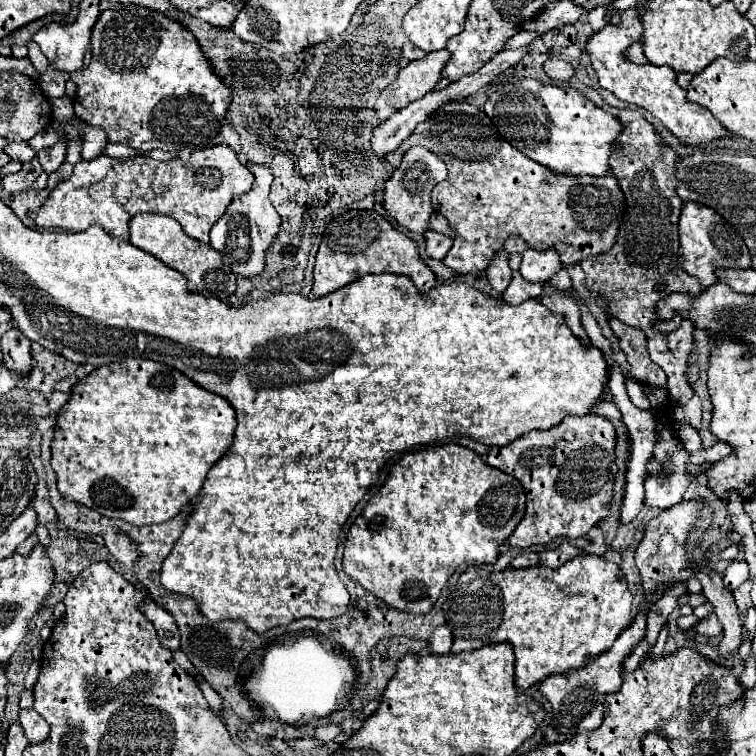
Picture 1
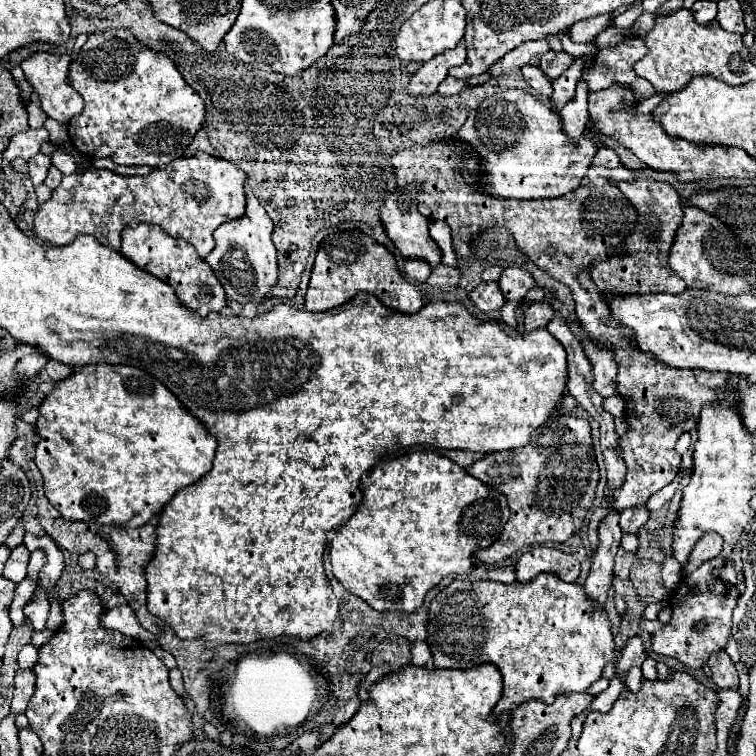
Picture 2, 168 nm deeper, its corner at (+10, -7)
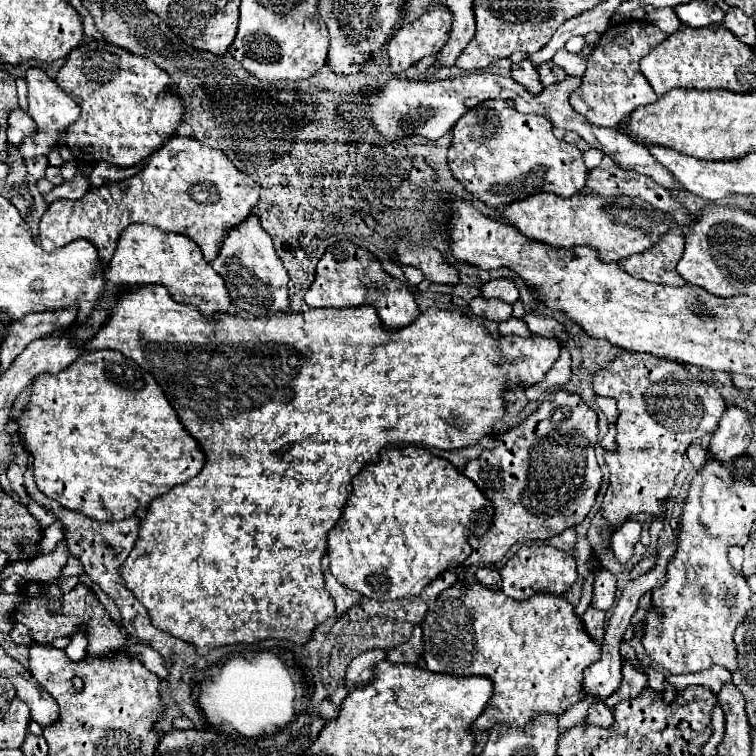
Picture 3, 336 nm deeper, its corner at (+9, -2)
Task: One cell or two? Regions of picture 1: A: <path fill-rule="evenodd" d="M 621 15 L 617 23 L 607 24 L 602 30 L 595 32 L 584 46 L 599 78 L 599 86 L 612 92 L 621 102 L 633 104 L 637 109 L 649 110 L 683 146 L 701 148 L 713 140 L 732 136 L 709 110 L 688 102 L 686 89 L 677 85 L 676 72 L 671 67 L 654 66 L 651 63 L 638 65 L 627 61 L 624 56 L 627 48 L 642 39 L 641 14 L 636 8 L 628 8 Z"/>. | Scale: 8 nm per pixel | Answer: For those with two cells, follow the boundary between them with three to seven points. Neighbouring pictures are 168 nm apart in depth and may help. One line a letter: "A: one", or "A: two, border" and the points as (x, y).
A: one

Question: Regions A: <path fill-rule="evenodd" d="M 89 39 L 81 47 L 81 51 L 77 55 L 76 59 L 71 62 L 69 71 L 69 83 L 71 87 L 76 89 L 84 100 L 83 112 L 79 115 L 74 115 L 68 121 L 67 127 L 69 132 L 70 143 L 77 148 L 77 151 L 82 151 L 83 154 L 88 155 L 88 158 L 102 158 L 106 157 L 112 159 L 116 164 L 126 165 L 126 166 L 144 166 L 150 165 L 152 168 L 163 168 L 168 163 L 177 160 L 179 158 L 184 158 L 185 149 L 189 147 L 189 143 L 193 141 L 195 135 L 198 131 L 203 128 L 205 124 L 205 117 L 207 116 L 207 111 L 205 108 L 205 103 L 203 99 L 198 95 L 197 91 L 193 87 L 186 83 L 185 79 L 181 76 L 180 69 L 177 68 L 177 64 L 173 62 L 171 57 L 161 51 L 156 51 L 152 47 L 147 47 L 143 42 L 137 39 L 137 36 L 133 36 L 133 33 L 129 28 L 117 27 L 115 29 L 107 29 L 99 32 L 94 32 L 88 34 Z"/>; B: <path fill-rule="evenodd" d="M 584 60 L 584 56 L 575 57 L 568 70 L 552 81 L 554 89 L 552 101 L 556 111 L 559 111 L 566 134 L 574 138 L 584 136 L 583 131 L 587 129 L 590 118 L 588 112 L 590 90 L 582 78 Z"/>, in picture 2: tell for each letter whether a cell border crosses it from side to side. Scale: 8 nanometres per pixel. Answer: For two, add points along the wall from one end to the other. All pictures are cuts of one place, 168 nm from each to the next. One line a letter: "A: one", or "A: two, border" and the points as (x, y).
A: one
B: two, border (582, 78), (576, 84), (572, 96), (558, 110)

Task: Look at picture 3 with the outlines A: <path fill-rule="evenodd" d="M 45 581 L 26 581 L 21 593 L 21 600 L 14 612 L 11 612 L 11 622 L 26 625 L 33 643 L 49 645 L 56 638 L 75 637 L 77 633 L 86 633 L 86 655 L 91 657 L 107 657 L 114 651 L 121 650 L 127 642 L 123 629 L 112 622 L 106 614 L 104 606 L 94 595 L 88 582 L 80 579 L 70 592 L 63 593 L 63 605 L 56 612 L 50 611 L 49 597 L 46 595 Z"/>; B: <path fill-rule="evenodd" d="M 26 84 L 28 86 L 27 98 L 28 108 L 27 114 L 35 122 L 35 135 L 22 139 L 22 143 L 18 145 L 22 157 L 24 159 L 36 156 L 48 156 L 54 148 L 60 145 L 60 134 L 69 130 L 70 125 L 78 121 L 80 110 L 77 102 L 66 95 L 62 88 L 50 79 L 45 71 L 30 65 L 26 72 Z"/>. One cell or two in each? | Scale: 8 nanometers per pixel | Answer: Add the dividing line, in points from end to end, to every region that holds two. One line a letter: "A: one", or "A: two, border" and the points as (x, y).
A: one
B: one

